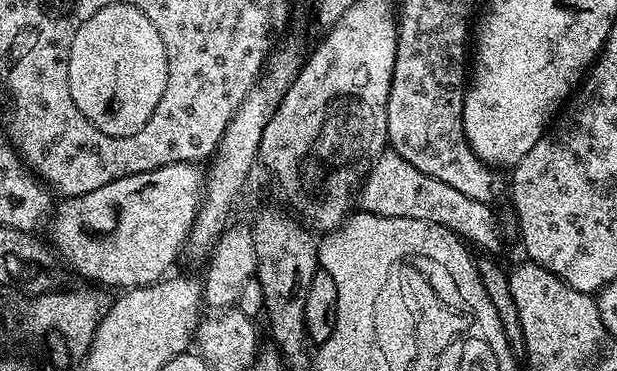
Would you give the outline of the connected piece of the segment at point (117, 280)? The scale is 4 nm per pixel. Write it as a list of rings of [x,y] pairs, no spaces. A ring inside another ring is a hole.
[[[194,162],[169,164],[113,180],[113,184],[105,184],[105,188],[85,192],[76,198],[63,198],[51,215],[50,245],[74,273],[76,270],[81,277],[91,281],[88,283],[98,284],[103,288],[119,286],[118,289],[124,291],[159,281],[170,271],[167,269],[174,264],[179,250],[181,254],[184,249],[191,225],[199,211],[199,199],[203,197],[205,185],[204,171],[199,169]]]

